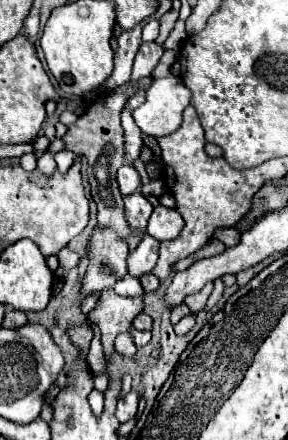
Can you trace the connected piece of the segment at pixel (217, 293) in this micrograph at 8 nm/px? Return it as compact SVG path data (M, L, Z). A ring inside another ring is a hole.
M220 279L220 281L214 281L214 289L207 301L207 307L205 307L205 312L210 311L218 303L223 295L224 288L225 285L222 279Z

